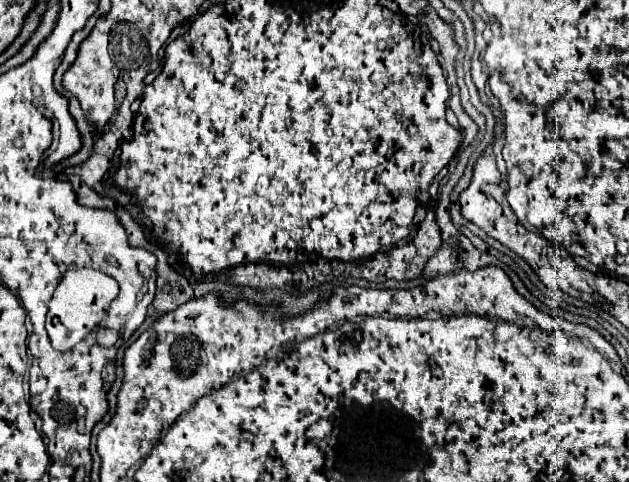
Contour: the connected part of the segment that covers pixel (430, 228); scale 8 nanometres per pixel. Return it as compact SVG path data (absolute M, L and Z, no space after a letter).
M426 214L424 222L418 226L418 234L416 234L416 238L414 238L416 252L418 252L418 256L422 256L424 260L428 260L430 254L434 254L434 252L438 250L438 246L442 244L438 224L436 224L436 220L434 220L432 216L434 216L434 214Z

